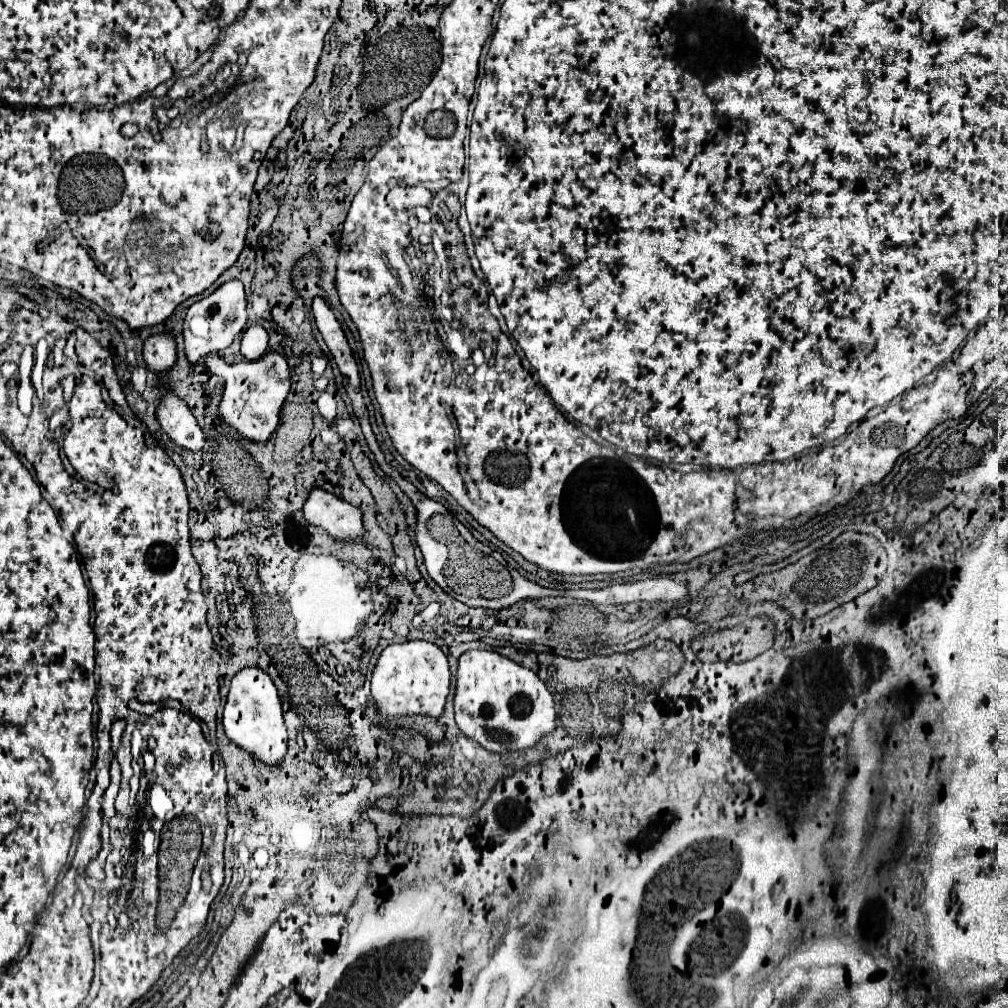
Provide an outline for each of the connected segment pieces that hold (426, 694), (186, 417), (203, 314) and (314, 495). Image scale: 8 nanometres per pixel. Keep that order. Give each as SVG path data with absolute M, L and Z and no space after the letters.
M412 640L384 648L372 674L372 698L382 718L426 714L438 718L450 686L450 670L446 654L432 642Z
M166 392L156 408L156 420L162 430L182 449L198 451L205 444L205 434L186 402L174 392Z
M230 280L222 284L218 290L214 290L210 296L194 302L188 308L186 320L184 320L184 348L190 362L198 362L206 354L214 354L218 350L228 348L234 338L242 332L246 324L246 298L244 298L244 286L240 280Z
M320 488L310 492L310 498L304 504L304 518L314 526L324 528L336 540L356 540L362 538L365 533L361 510Z

